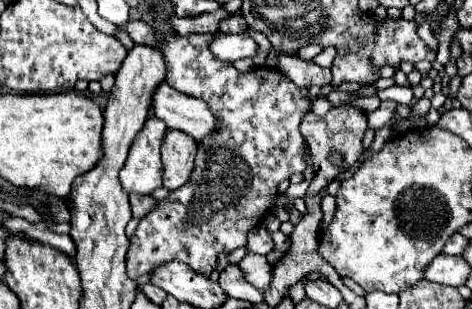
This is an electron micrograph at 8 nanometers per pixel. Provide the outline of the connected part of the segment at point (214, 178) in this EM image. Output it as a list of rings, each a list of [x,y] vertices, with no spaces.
[[[125,22],[125,26],[119,26],[119,30],[125,30],[133,44],[159,48],[167,66],[165,82],[183,94],[197,96],[207,102],[209,110],[217,118],[215,134],[197,142],[197,158],[189,182],[183,188],[171,192],[165,200],[159,200],[157,206],[145,218],[139,220],[139,226],[131,236],[131,246],[127,252],[127,276],[135,280],[141,274],[151,272],[155,266],[171,260],[183,262],[195,272],[209,276],[215,270],[215,260],[219,252],[231,252],[247,244],[249,230],[259,226],[273,208],[277,200],[279,182],[287,180],[291,174],[305,170],[305,140],[299,132],[299,122],[311,110],[307,88],[295,86],[287,76],[283,76],[275,68],[259,66],[243,74],[235,70],[233,64],[213,58],[213,52],[209,50],[209,42],[213,40],[211,34],[157,36],[153,28],[145,22]]]

